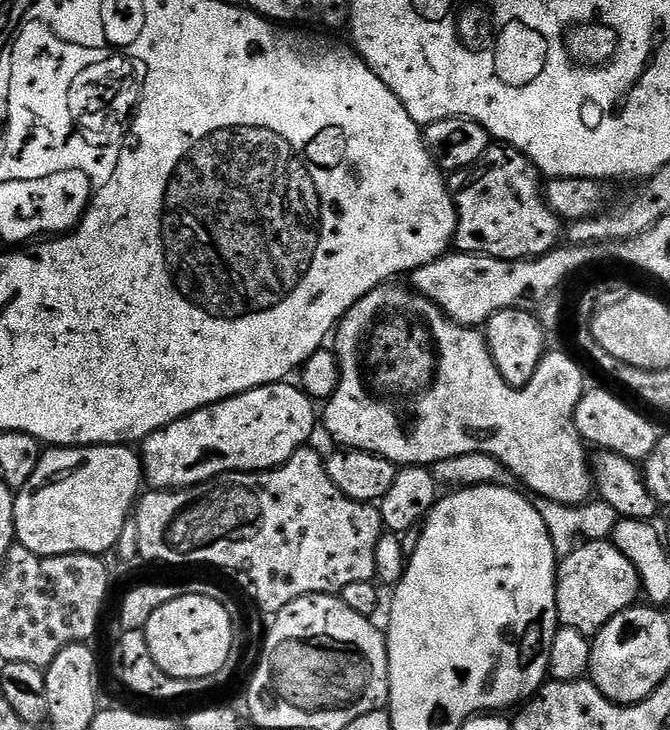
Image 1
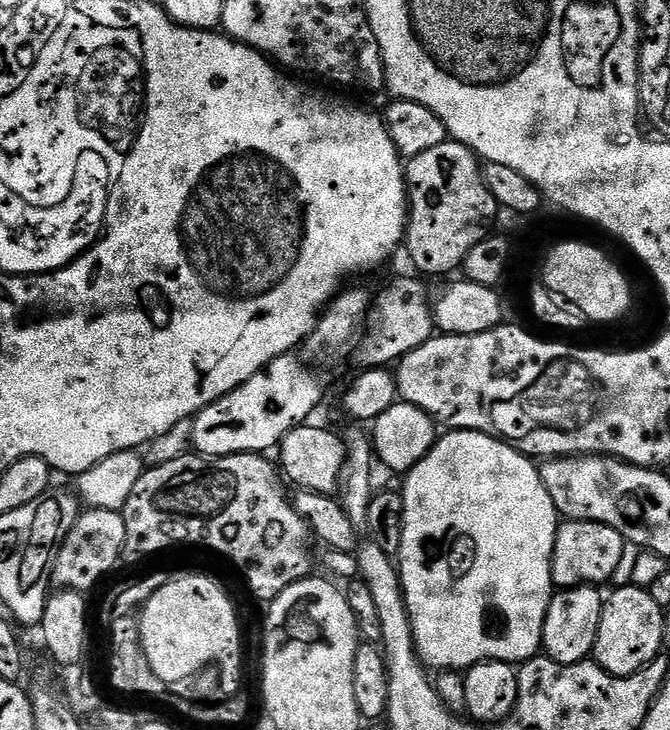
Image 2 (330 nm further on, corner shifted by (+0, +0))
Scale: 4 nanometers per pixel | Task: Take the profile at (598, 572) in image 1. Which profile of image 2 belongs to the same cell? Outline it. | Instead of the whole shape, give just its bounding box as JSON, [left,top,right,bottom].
[552,519,626,589]

